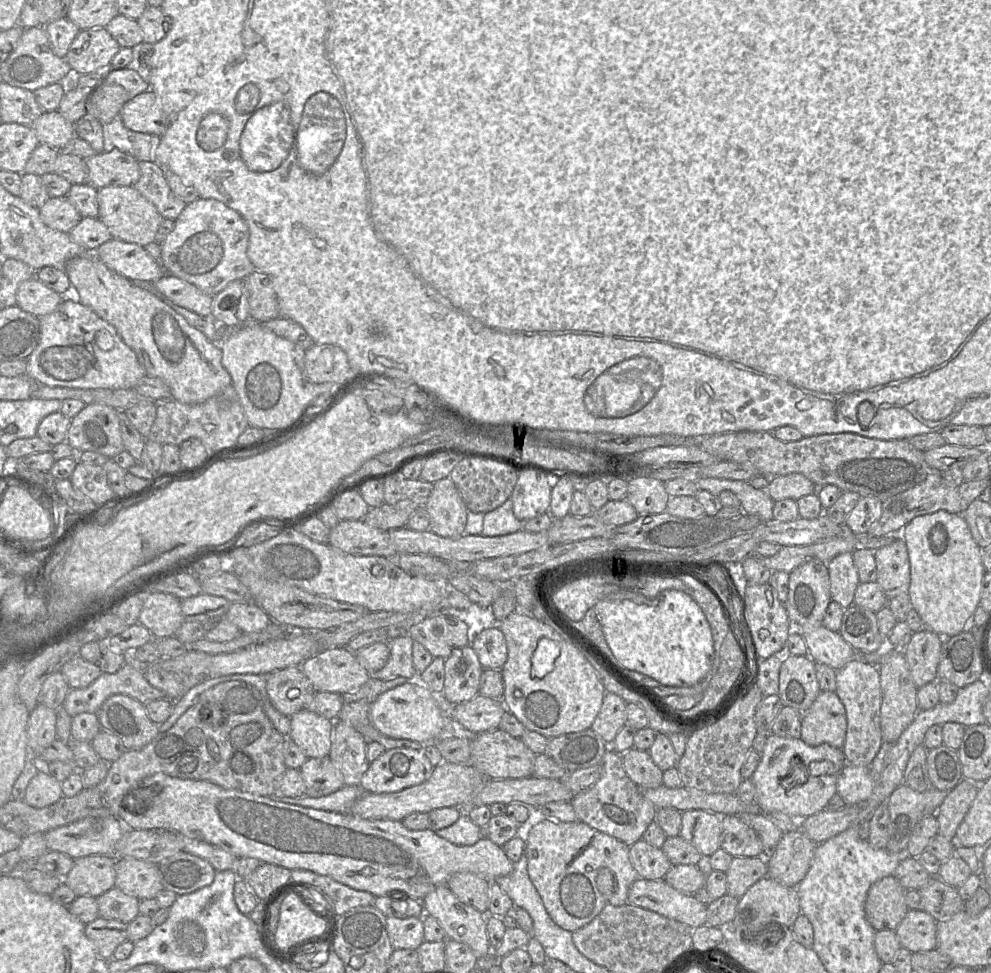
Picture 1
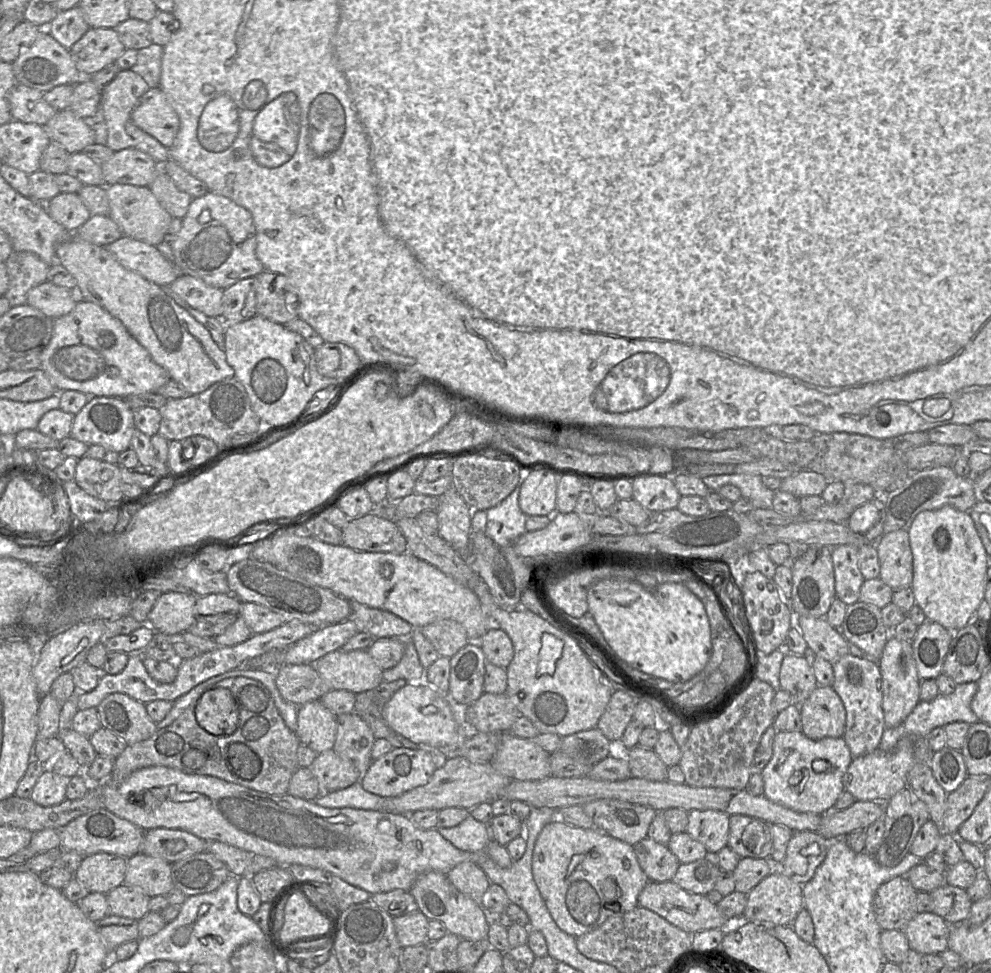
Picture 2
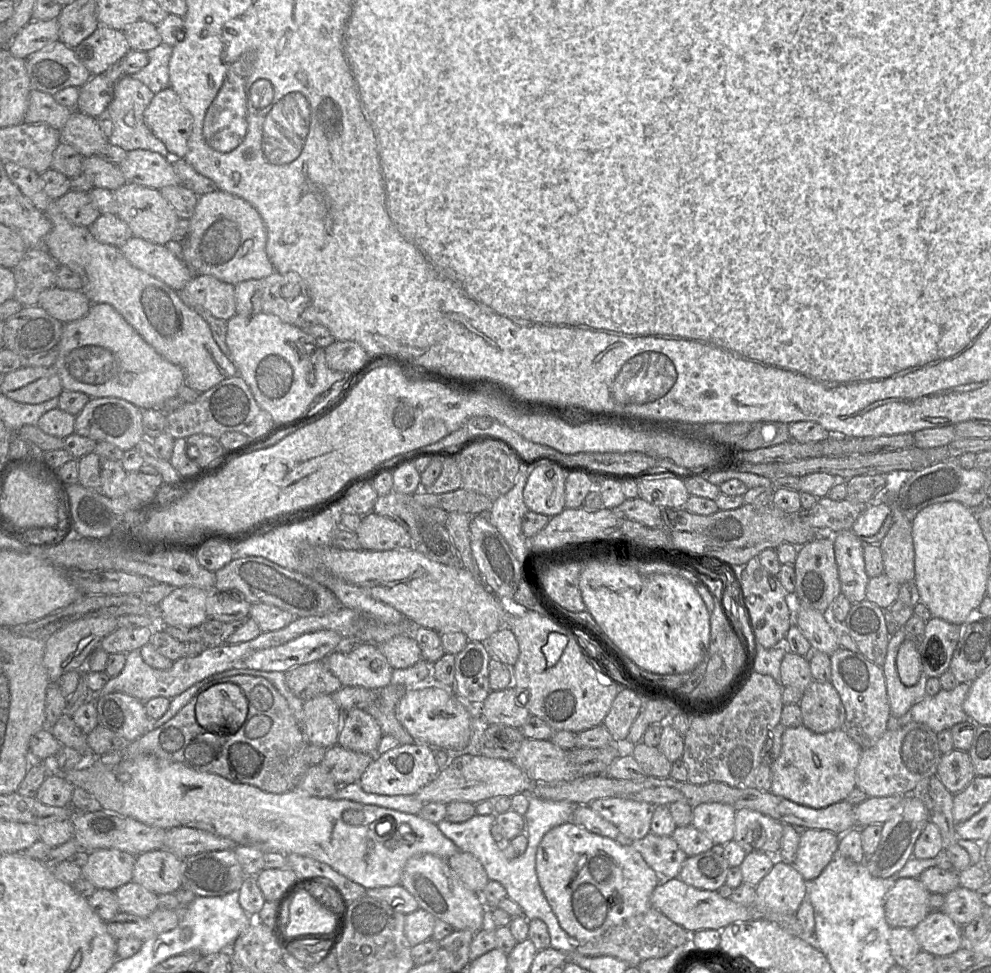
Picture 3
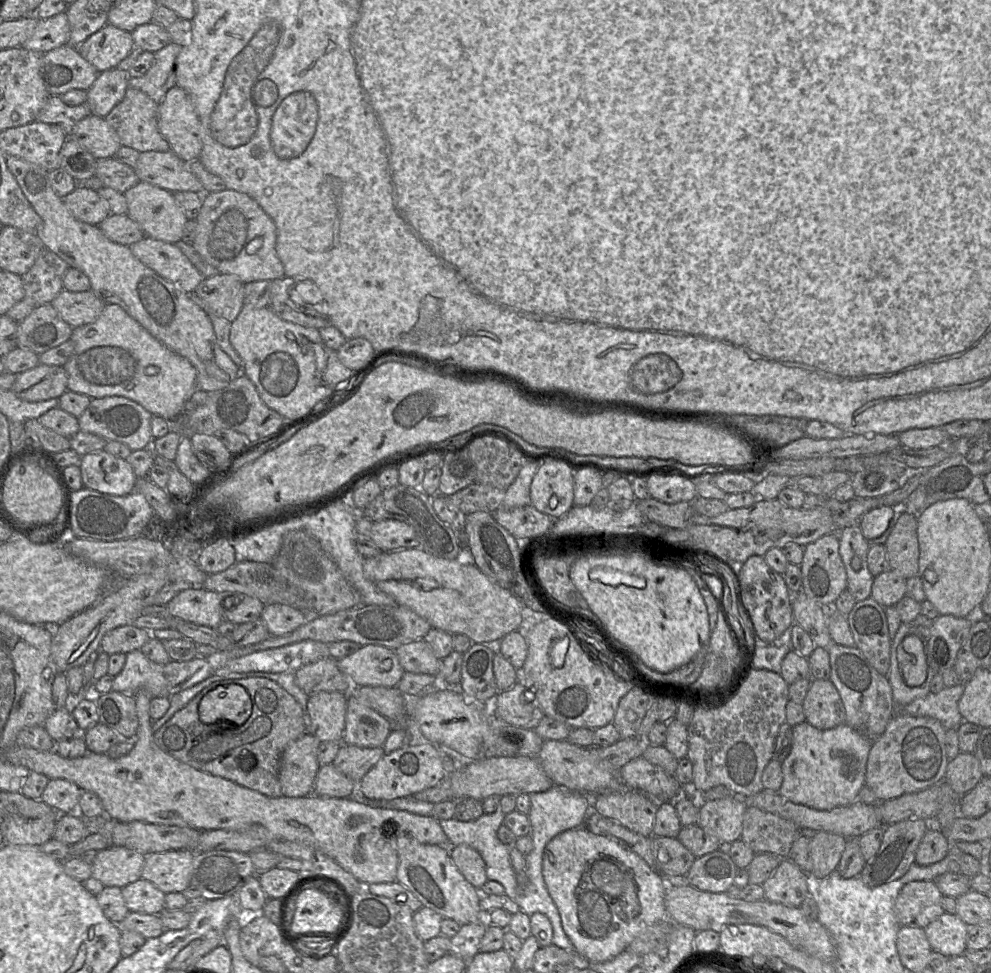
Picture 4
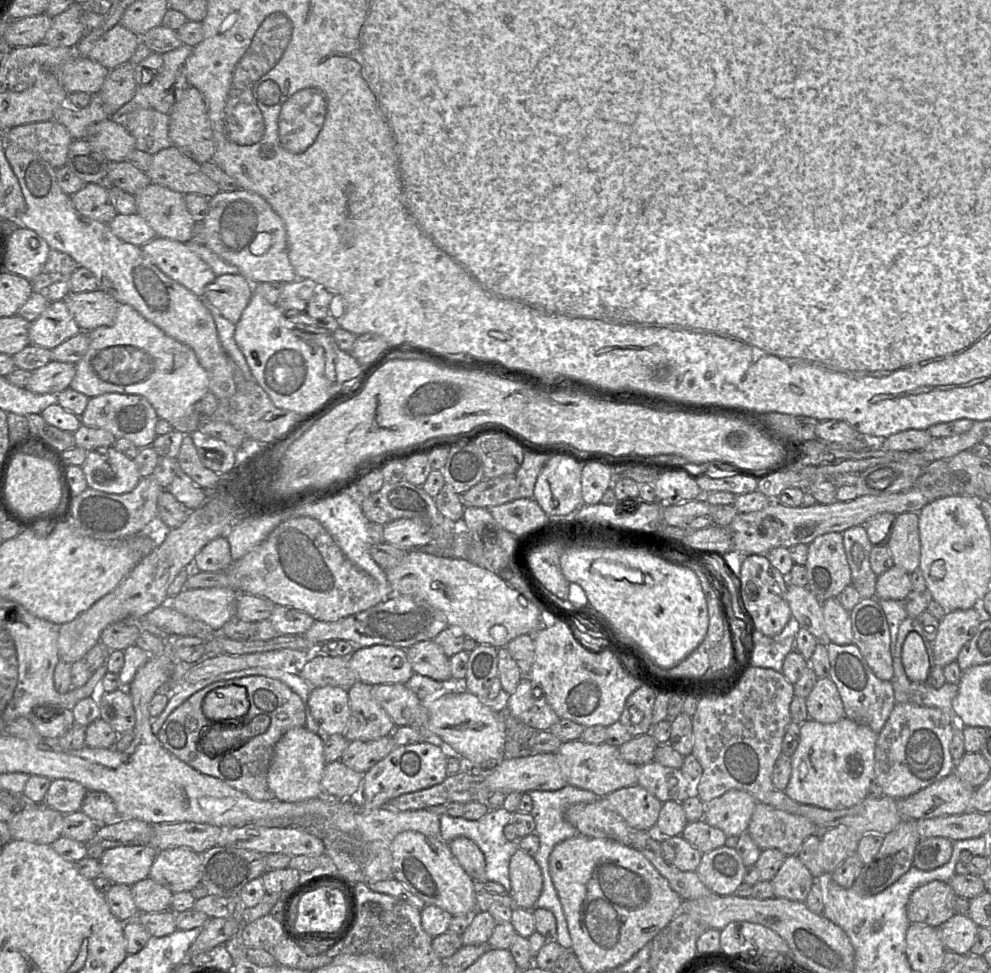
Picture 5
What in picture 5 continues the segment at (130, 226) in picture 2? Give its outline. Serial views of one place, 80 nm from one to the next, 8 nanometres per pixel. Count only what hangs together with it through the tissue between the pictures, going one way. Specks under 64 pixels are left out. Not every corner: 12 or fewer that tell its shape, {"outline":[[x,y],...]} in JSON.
{"outline":[[151,182],[134,196],[157,237],[191,240],[182,193]]}

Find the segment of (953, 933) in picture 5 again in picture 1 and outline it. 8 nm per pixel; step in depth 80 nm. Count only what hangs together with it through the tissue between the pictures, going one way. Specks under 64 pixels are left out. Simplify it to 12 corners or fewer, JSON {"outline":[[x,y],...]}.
{"outline":[[909,910],[895,933],[912,953],[936,949],[937,921]]}

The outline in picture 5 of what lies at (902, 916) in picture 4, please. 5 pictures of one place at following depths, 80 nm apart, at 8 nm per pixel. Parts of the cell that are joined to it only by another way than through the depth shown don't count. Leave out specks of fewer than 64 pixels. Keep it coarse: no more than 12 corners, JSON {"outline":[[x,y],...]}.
{"outline":[[932,881],[911,894],[911,924],[939,927],[955,913],[956,893]]}

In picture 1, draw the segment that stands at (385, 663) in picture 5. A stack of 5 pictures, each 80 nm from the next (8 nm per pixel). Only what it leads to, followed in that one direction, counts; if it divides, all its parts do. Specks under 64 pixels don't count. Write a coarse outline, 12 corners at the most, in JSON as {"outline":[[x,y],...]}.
{"outline":[[346,646],[300,667],[316,692],[356,691],[372,675]]}

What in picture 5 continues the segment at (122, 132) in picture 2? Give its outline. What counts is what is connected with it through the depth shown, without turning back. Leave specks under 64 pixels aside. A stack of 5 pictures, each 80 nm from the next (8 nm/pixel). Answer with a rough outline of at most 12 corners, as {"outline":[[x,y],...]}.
{"outline":[[140,109],[126,127],[151,155],[173,145],[168,114]]}

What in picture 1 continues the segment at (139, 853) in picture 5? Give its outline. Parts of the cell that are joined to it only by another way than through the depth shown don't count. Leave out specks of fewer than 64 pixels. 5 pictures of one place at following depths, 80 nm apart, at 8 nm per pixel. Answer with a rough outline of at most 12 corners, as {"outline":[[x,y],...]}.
{"outline":[[116,859],[74,860],[63,883],[77,897],[97,898],[115,887]]}

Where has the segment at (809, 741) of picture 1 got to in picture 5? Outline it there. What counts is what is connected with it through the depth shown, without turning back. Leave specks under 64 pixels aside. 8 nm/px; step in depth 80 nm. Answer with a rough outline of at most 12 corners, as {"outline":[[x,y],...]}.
{"outline":[[830,677],[806,698],[808,718],[823,724],[846,717]]}

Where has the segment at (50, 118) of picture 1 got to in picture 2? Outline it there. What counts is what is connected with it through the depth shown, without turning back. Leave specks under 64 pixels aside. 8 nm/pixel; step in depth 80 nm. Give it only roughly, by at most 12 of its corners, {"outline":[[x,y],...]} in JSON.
{"outline":[[70,109],[44,128],[70,154],[95,142],[93,130]]}

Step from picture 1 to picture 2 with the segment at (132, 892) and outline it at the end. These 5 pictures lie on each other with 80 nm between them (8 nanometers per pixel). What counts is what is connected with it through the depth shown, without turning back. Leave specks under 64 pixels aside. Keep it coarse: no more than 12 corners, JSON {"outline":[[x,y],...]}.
{"outline":[[138,853],[123,884],[150,897],[174,888],[171,863]]}

